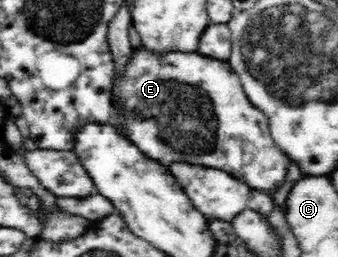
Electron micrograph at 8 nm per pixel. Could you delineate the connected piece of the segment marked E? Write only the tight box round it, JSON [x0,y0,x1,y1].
[112,23,291,195]

